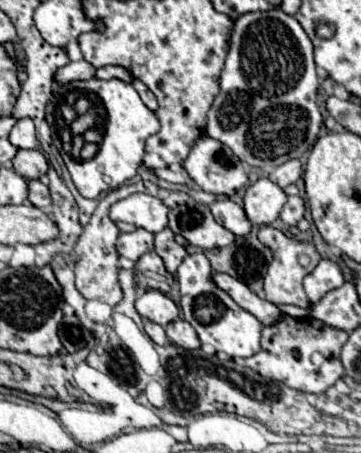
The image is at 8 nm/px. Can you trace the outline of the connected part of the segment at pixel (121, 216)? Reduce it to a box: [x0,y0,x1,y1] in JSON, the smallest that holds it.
[111,194,169,232]

